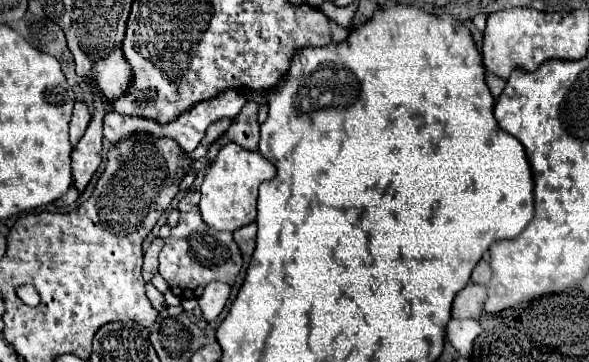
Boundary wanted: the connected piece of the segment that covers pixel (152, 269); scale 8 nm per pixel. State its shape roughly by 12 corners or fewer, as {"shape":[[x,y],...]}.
{"shape":[[156,237],[144,253],[146,283],[158,273],[158,253],[164,239]]}

